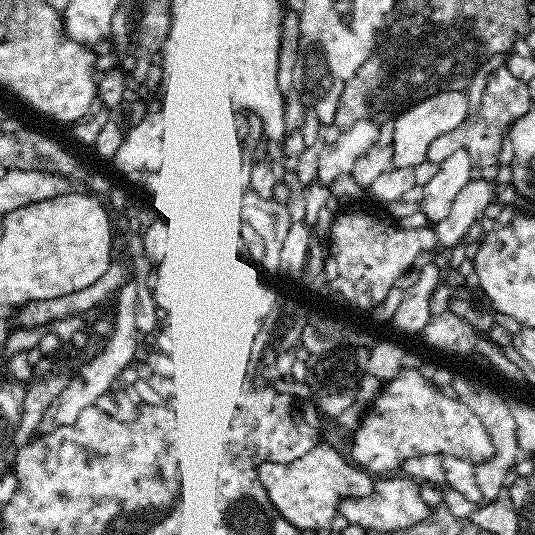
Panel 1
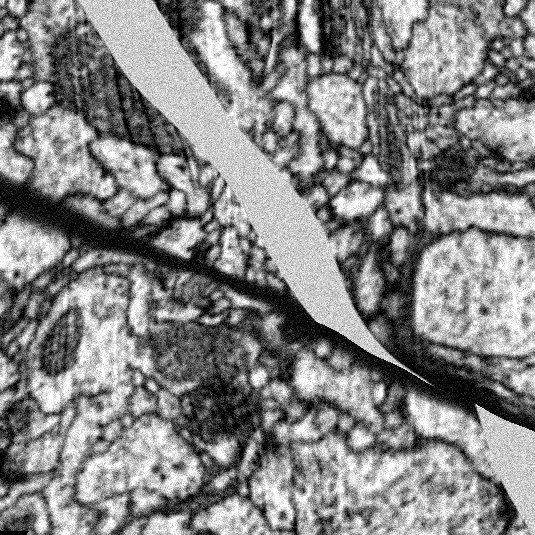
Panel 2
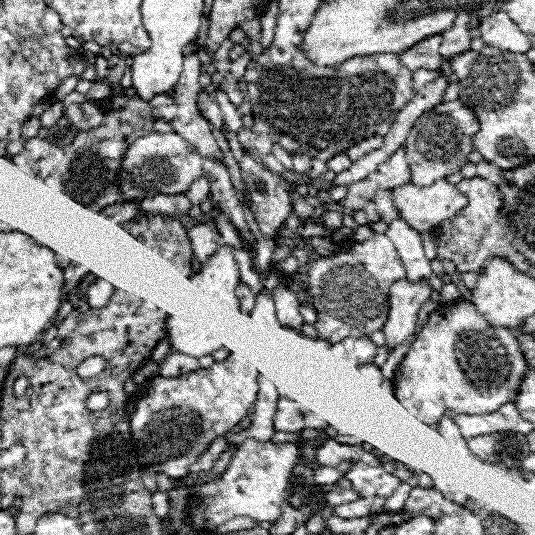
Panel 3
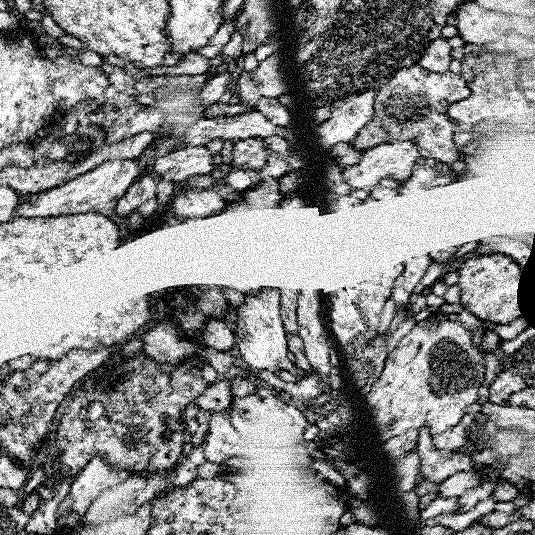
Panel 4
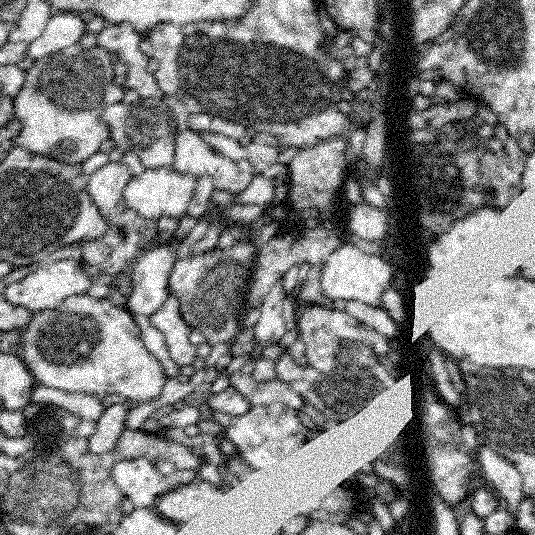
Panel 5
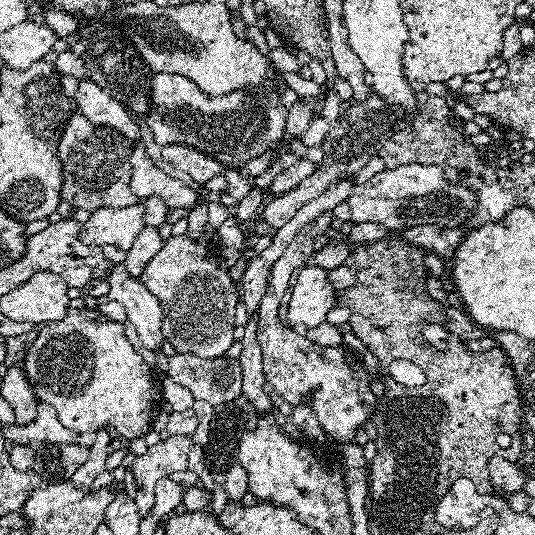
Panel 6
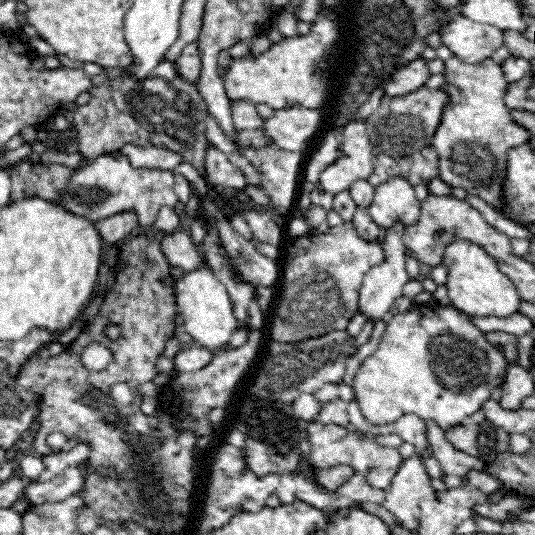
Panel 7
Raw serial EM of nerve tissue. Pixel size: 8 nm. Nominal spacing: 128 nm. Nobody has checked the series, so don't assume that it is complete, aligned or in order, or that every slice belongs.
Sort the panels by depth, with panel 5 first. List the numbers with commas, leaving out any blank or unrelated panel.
5, 3, 6, 7, 4, 2, 1

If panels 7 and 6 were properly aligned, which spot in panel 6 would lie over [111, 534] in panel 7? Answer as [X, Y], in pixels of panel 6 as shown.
[451, 530]

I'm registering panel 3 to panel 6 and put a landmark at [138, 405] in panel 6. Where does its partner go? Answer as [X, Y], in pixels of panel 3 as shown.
[418, 389]

